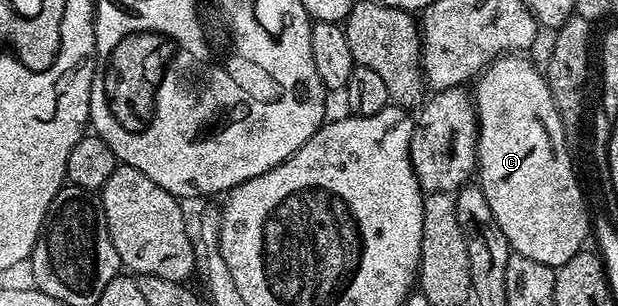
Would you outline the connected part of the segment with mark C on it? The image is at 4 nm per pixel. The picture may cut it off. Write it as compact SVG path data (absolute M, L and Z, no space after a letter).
M505 55L497 57L483 73L475 78L474 104L476 106L476 119L478 132L476 135L476 163L478 166L478 184L486 195L486 203L490 203L490 211L494 211L494 219L498 219L498 228L502 235L506 235L511 252L526 255L526 259L538 259L538 263L546 263L553 267L559 267L566 263L575 253L585 248L584 240L590 237L590 214L584 206L586 204L585 190L577 180L577 172L572 164L571 155L568 154L567 139L564 137L562 119L558 115L558 107L552 98L552 92L548 86L547 76L532 61L527 61L524 55Z

